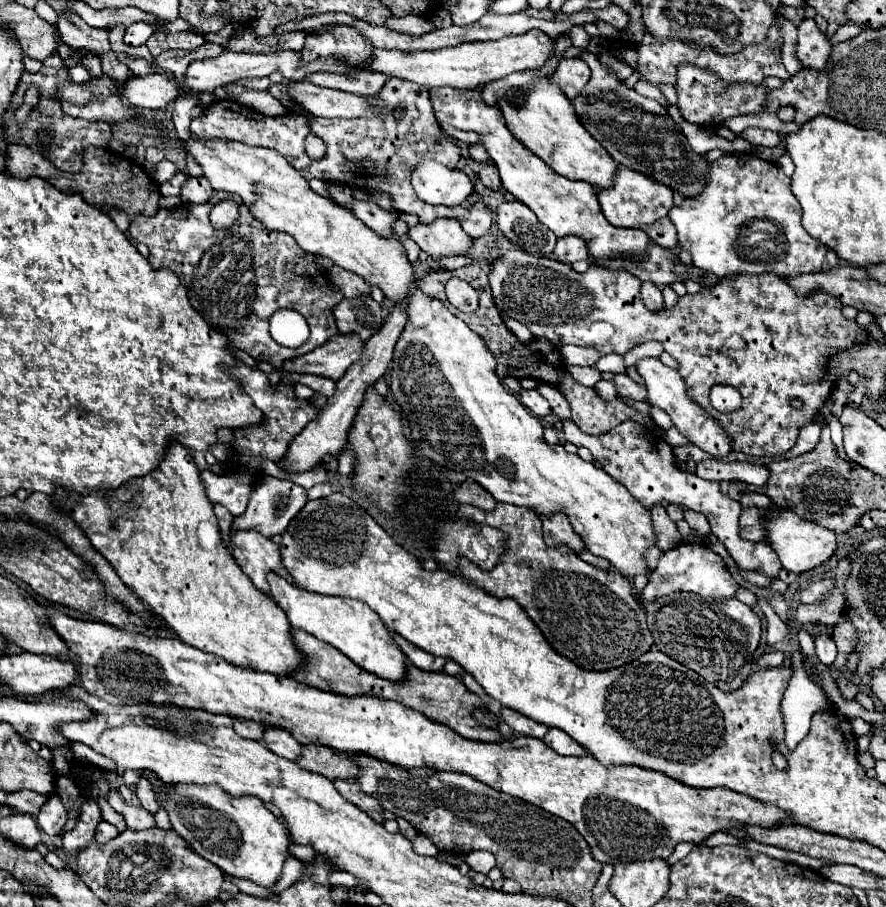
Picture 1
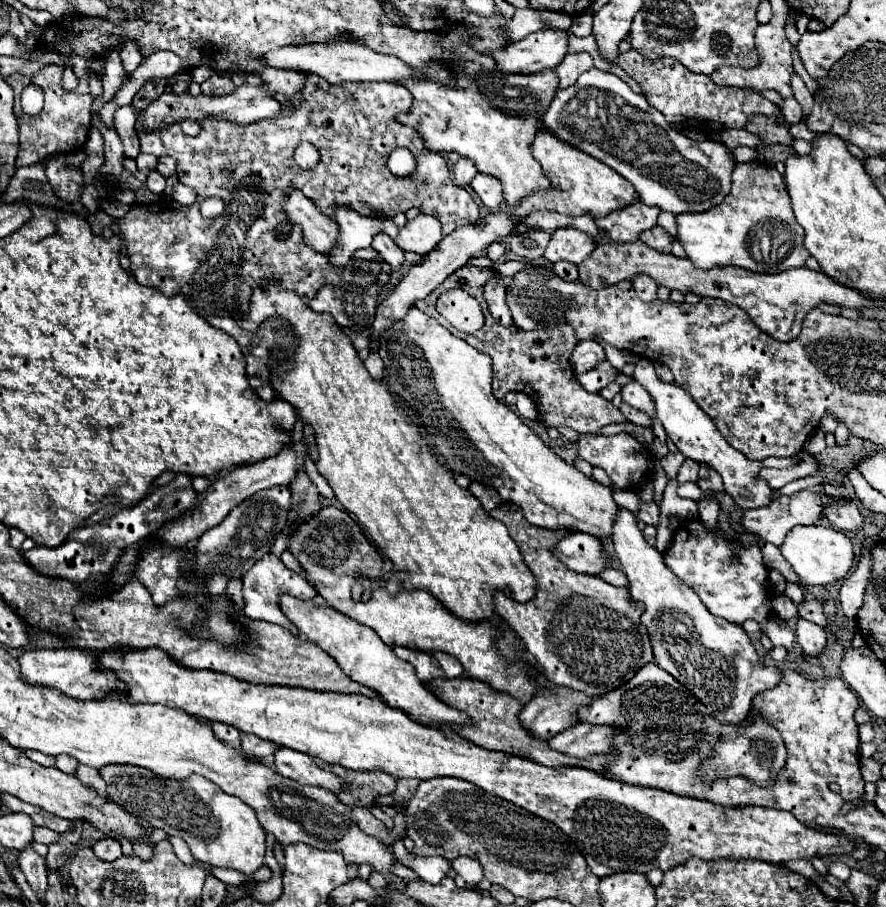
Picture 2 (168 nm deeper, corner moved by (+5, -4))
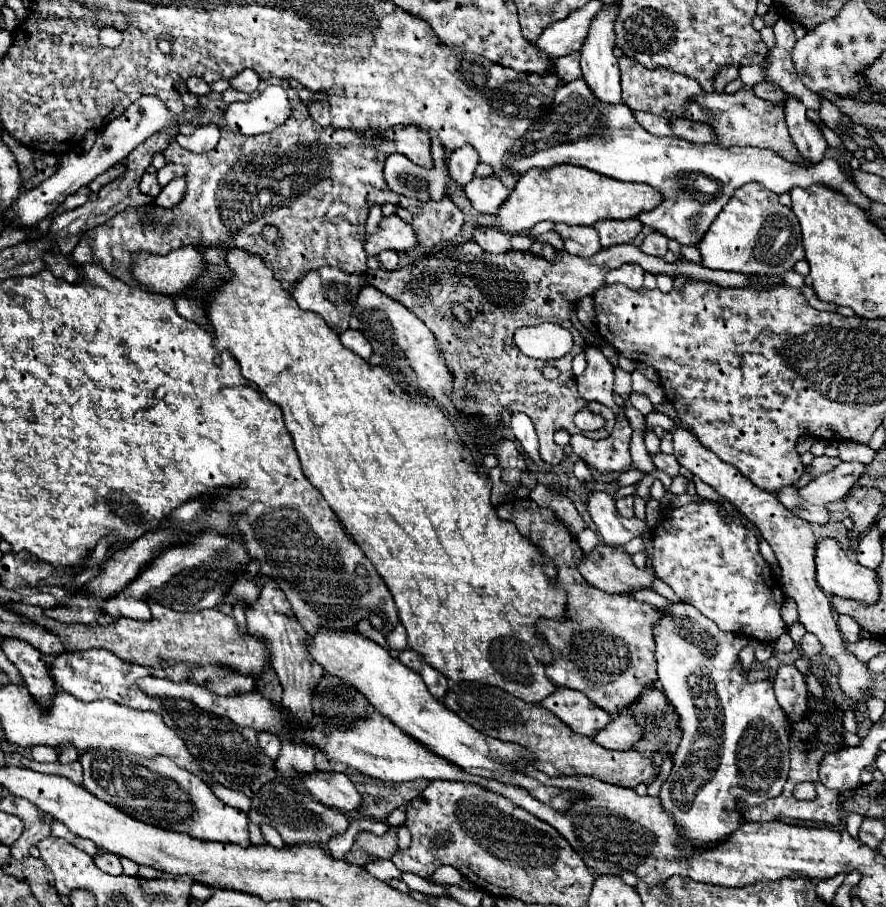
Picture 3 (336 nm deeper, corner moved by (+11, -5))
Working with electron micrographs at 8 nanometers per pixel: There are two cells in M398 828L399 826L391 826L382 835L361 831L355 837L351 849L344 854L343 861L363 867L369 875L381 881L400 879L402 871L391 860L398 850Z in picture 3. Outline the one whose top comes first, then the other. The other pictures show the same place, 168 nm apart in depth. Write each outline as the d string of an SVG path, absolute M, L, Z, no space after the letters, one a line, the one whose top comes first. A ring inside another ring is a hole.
M391 826L388 828L388 832L382 835L361 831L355 837L351 849L344 854L343 861L363 867L377 859L391 859L398 850L398 828L399 826Z
M377 859L376 861L367 863L363 868L369 875L381 881L388 882L391 879L400 879L402 877L402 871L399 871L396 865L392 863L391 859Z

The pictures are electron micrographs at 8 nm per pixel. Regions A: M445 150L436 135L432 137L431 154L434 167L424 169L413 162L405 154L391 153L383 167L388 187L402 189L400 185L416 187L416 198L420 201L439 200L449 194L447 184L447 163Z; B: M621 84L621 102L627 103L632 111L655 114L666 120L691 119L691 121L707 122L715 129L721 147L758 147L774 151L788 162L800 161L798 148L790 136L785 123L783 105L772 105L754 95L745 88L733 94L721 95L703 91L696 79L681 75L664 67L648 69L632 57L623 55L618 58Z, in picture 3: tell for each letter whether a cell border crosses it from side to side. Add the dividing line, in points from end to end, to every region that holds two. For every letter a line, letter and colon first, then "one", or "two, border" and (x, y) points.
A: one
B: two, border (705, 92), (694, 98), (710, 112), (708, 122)

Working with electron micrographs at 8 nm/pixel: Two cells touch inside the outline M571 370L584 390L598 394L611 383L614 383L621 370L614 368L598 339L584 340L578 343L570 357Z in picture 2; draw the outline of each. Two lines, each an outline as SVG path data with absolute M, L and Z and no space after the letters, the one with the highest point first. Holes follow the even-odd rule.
M598 339L584 340L578 343L570 357L571 370L575 373L586 373L606 359L606 354Z
M608 359L602 360L597 366L594 366L592 370L586 371L586 373L577 374L575 378L578 380L579 385L583 386L584 390L591 392L592 394L598 394L611 383L614 383L621 370L614 368Z

